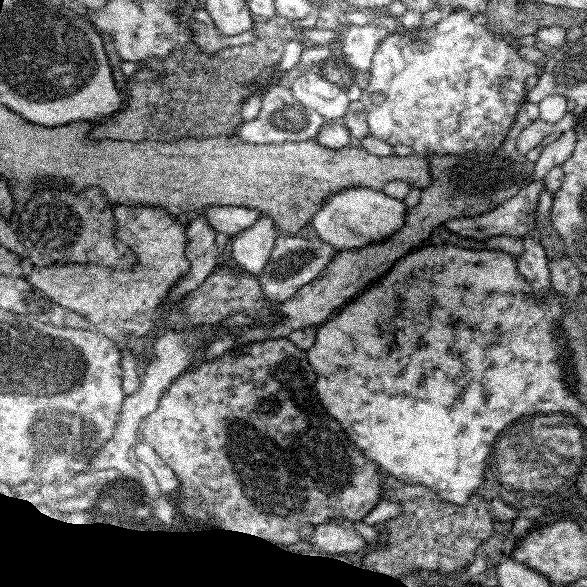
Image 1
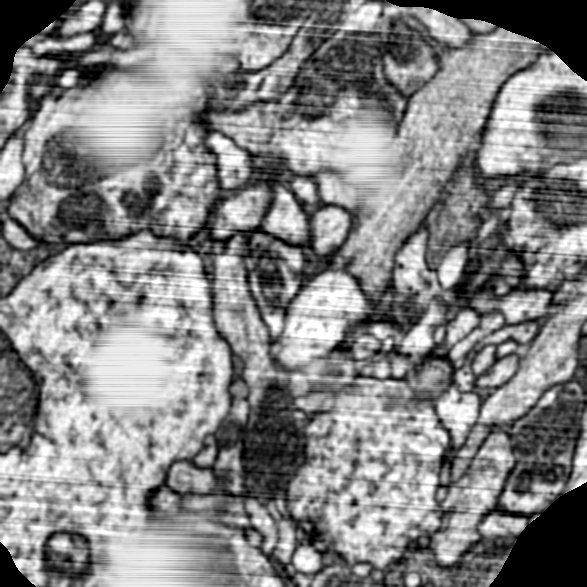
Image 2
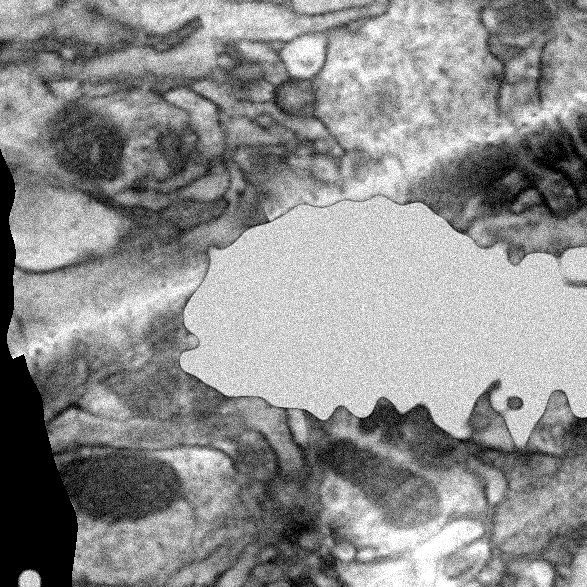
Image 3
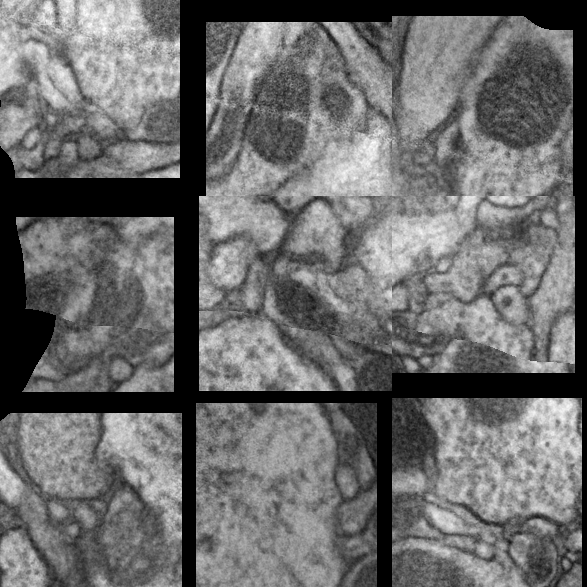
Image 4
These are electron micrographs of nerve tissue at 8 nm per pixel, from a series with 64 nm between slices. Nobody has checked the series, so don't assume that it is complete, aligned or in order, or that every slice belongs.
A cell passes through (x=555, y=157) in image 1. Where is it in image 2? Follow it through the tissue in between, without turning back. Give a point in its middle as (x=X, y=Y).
(x=265, y=525)

